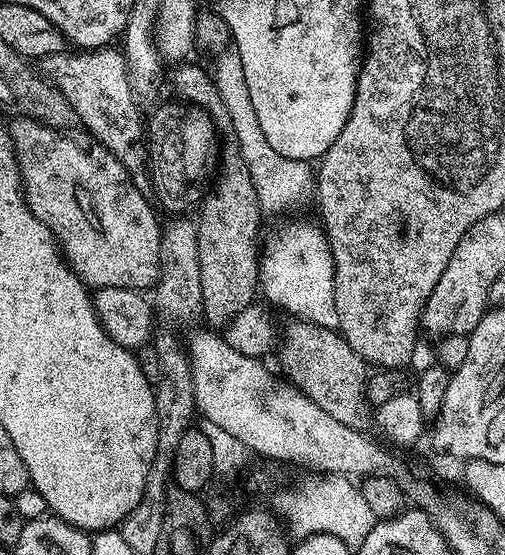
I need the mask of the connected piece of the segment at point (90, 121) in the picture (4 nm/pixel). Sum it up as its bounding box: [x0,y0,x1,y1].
[38,46,150,193]

